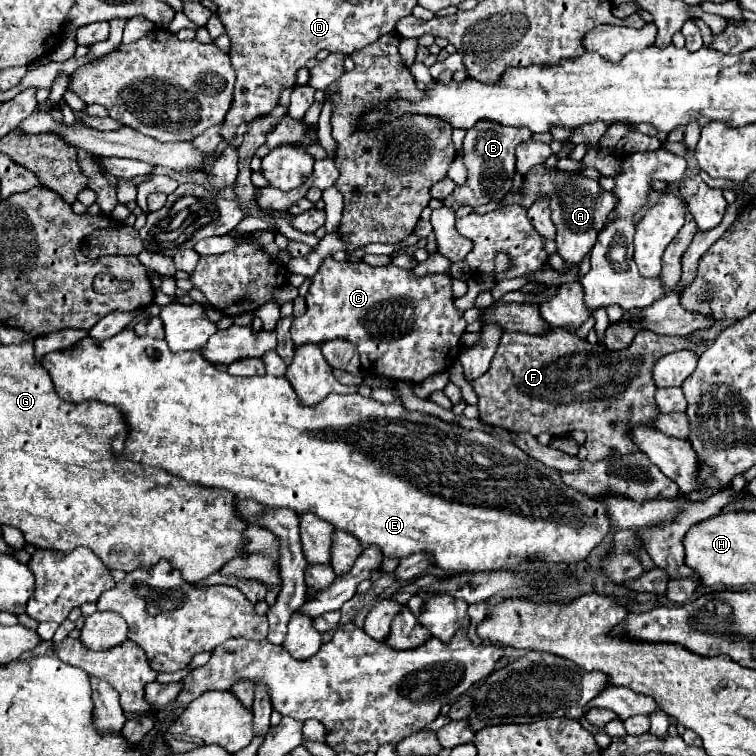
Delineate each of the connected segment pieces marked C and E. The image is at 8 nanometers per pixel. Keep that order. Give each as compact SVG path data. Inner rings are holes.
M327 258L315 274L305 302L307 312L301 318L293 318L291 324L291 338L295 348L303 344L323 346L327 340L345 338L361 352L363 372L391 380L411 380L415 384L453 366L460 354L460 340L467 326L463 314L453 306L449 274L415 278L411 270L401 270L397 266L373 268L365 262L337 262Z
M123 328L117 336L109 340L95 340L91 336L85 336L81 342L75 344L75 348L57 350L43 356L43 366L51 374L55 382L57 394L67 402L83 402L83 400L99 400L105 404L115 406L127 422L129 436L125 444L125 454L131 454L135 462L157 466L167 470L173 476L179 476L187 482L201 484L205 488L223 488L239 496L241 500L257 500L269 508L291 508L299 516L301 514L317 514L321 520L327 520L337 530L345 530L361 540L363 546L379 546L385 556L397 556L405 558L415 552L429 552L435 558L435 566L443 570L455 570L455 572L481 572L481 570L507 570L515 568L519 562L525 560L547 560L547 562L581 562L589 556L589 552L605 538L611 522L607 520L603 502L585 496L581 492L575 492L573 488L567 488L559 480L559 472L555 468L547 468L545 464L539 464L539 460L527 456L523 450L519 450L515 444L501 442L499 438L489 436L481 430L465 430L461 426L443 422L435 416L411 412L401 404L383 404L373 398L363 398L361 394L331 394L319 404L303 406L289 380L285 376L273 378L273 376L231 376L229 372L219 372L209 360L203 356L195 356L195 352L171 352L169 344L165 340L155 338L141 338L133 332L133 328Z

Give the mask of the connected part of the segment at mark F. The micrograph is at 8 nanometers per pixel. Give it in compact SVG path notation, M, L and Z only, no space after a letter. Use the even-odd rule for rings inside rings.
M551 328L545 334L521 334L521 332L503 332L497 352L491 360L489 370L473 382L473 390L479 396L481 422L491 426L501 426L511 432L527 432L539 436L547 432L551 436L565 436L573 430L581 430L587 434L587 462L599 462L613 456L625 456L633 452L641 452L639 446L631 438L633 426L649 426L655 428L655 416L659 414L655 392L657 386L653 382L653 366L655 362L669 352L705 348L707 342L695 334L673 338L655 334L651 330L641 330L631 346L615 352L601 344L589 344L587 340L563 330Z

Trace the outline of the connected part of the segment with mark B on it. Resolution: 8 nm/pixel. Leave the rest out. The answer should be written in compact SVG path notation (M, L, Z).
M479 120L473 128L467 130L465 140L463 140L463 148L465 148L463 162L469 172L467 182L463 186L457 186L455 192L443 200L443 204L451 206L451 208L455 206L455 210L457 210L463 204L481 206L491 200L501 200L513 186L515 148L525 140L529 140L527 128L523 130L523 128L503 126L503 124L491 122L491 120Z

